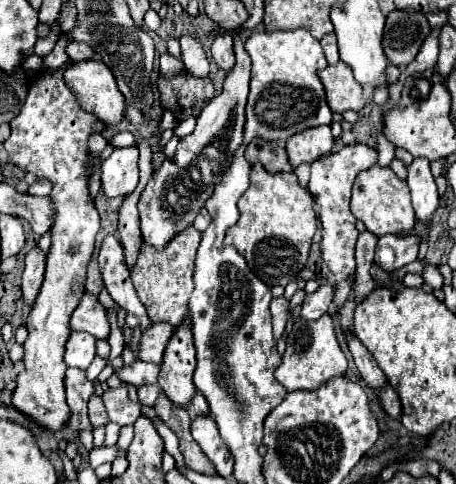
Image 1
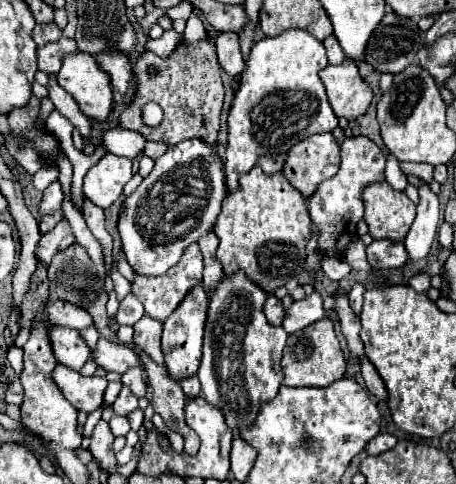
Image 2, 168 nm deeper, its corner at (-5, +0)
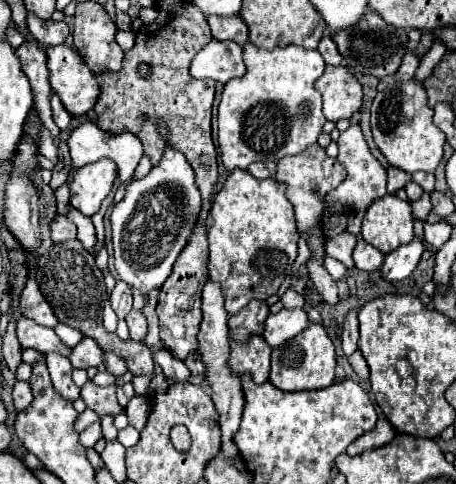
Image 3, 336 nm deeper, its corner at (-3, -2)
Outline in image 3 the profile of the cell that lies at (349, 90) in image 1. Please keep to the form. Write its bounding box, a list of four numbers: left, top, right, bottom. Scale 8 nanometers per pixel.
[316,65,362,121]

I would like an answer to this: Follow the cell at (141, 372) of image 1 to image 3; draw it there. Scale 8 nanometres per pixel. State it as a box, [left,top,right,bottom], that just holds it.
[70,337,104,369]

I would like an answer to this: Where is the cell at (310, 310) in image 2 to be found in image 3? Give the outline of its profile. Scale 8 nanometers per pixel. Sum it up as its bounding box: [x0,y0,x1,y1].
[264,309,308,347]

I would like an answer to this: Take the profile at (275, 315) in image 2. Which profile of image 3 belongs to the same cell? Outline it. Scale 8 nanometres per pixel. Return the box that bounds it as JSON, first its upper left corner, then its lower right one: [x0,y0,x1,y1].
[228,301,270,341]

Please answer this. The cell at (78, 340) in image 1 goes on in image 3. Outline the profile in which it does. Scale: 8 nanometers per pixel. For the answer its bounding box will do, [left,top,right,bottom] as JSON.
[16,315,72,357]

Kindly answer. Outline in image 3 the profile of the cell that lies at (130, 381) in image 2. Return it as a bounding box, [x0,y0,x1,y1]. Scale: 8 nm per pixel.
[106,353,128,379]

